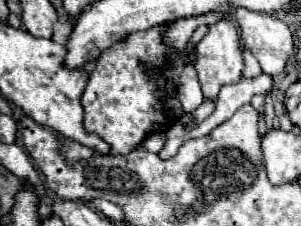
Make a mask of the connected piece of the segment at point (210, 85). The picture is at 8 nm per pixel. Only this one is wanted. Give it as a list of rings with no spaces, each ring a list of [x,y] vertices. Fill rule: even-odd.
[[[220,19],[214,25],[208,25],[208,31],[198,43],[198,51],[196,51],[196,71],[198,71],[204,97],[210,101],[216,101],[222,85],[234,85],[240,81],[242,69],[244,69],[244,61],[242,61],[242,47],[238,41],[236,27],[226,19]]]

